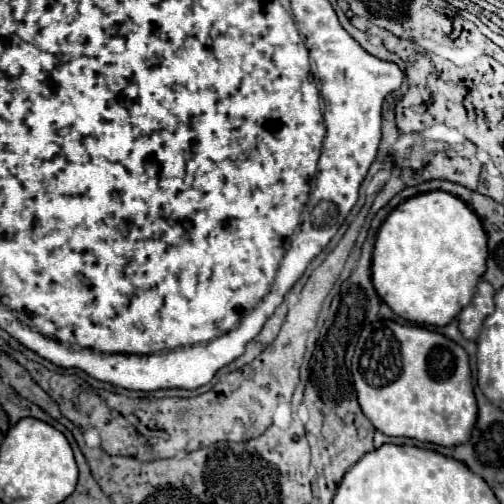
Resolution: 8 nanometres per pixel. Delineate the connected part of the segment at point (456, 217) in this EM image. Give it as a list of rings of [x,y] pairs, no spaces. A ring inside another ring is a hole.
[[[425,192],[399,204],[381,224],[373,252],[373,284],[379,298],[403,320],[427,326],[447,326],[467,304],[471,304],[479,278],[485,272],[487,236],[475,212],[449,192]]]

